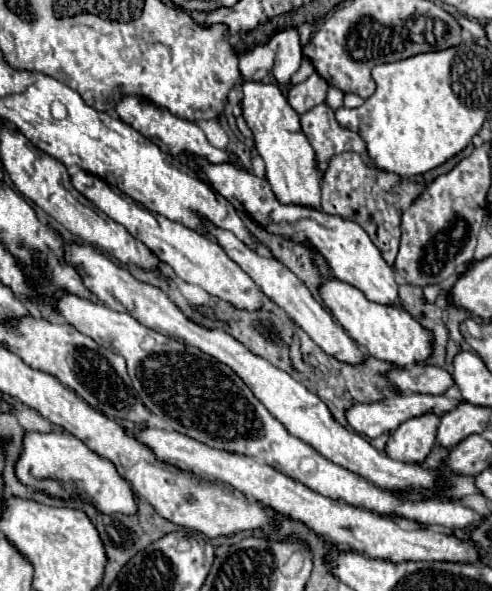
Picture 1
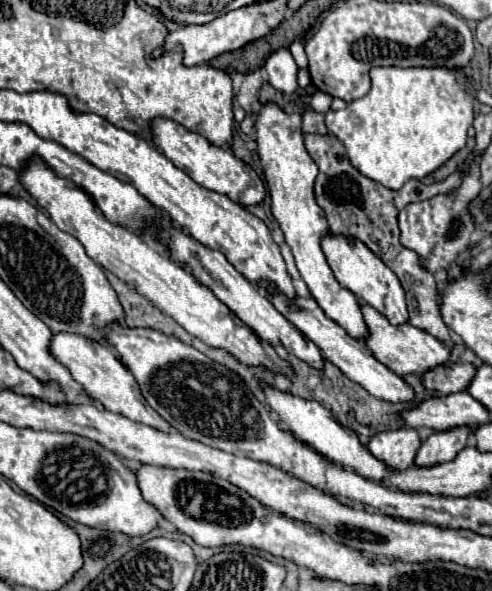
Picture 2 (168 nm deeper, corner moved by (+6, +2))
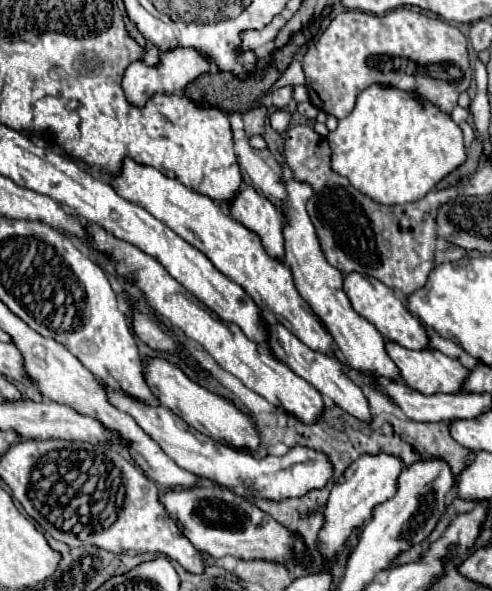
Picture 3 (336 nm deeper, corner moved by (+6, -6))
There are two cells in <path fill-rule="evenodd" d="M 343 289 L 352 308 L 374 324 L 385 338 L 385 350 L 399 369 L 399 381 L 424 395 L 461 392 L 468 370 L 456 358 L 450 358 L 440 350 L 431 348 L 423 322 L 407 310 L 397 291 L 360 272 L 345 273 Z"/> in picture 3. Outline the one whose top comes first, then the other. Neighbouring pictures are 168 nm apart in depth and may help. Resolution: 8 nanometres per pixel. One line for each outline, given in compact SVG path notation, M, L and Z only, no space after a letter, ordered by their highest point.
M360 272L345 273L343 289L352 308L368 322L374 324L385 340L392 340L392 342L410 350L422 350L422 348L430 346L423 322L407 310L403 299L397 295L397 291L389 288L380 280L360 274Z
M385 340L385 350L399 369L399 381L404 382L412 390L424 395L461 392L461 386L468 370L456 358L450 358L431 346L422 348L422 350L410 350L392 340Z

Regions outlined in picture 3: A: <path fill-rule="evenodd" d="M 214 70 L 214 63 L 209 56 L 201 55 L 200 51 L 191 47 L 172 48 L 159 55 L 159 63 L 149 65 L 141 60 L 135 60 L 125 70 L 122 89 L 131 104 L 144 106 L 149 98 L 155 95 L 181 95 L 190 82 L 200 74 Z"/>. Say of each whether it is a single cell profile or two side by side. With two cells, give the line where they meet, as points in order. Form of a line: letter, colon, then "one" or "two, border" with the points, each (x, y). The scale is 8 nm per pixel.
A: one

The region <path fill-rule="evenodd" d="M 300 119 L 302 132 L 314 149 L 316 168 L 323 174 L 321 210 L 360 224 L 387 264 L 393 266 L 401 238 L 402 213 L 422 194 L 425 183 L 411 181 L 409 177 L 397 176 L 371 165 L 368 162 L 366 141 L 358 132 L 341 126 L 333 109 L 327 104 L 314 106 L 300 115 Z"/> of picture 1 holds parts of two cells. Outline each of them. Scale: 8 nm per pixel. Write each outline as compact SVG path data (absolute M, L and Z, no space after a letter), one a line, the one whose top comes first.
M327 104L314 106L300 115L300 119L302 132L314 149L319 173L324 175L330 159L343 152L355 152L369 159L366 141L358 132L341 126Z
M343 152L330 159L321 179L321 210L360 224L387 264L393 266L401 238L402 213L425 187L425 183L418 180L411 181L409 177L375 168L361 154Z

